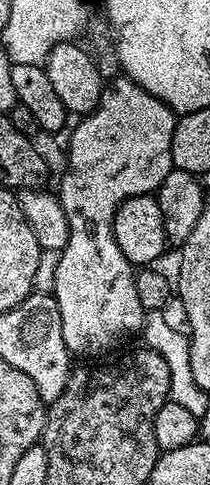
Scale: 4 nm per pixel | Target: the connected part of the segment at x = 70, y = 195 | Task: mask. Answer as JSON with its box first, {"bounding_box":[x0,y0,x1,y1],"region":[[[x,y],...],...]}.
{"bounding_box":[53,78,177,356],"region":[[[119,78],[105,86],[99,105],[92,114],[77,122],[80,124],[70,137],[68,167],[58,188],[71,235],[59,254],[53,294],[59,307],[70,305],[63,315],[62,335],[69,352],[75,356],[96,355],[116,346],[124,337],[143,330],[146,312],[138,299],[135,270],[118,246],[113,222],[117,209],[125,200],[157,192],[162,181],[174,169],[171,139],[177,123],[175,112],[160,99],[142,90],[135,80]]]}

